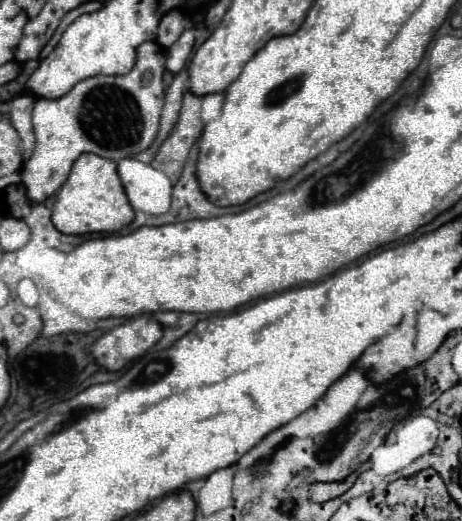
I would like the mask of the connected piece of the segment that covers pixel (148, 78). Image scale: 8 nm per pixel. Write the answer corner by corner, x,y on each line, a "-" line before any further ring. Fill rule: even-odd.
144,41
136,53
135,65
126,75
90,77
80,81
60,99
36,99
32,111
36,149
22,169
22,183
32,201
44,201
48,195
54,195
70,175
80,153
94,153
120,161
122,157
132,157
152,145
164,105
162,75
166,71
166,55
156,41
-
86,99
90,99
88,109
92,109
92,127
88,127
88,131
84,127

